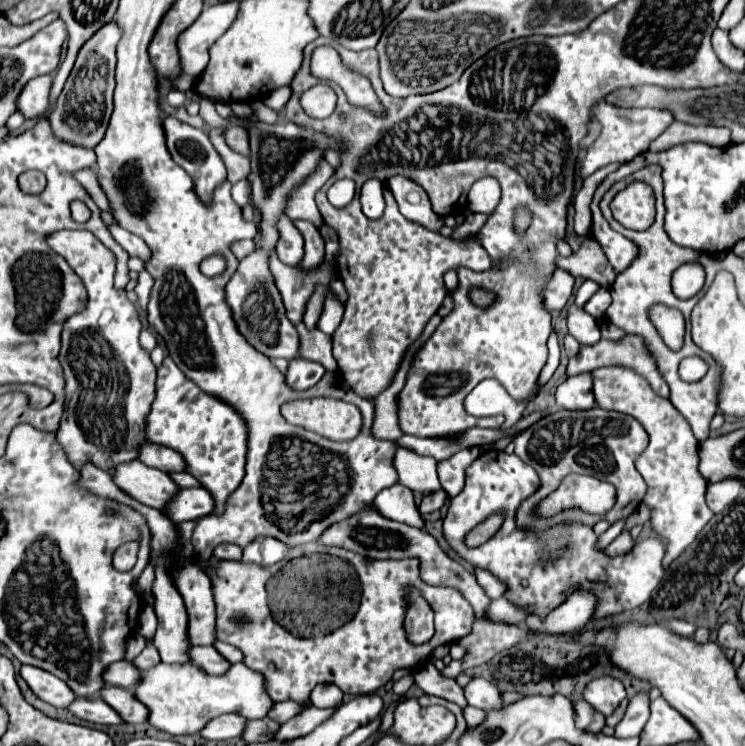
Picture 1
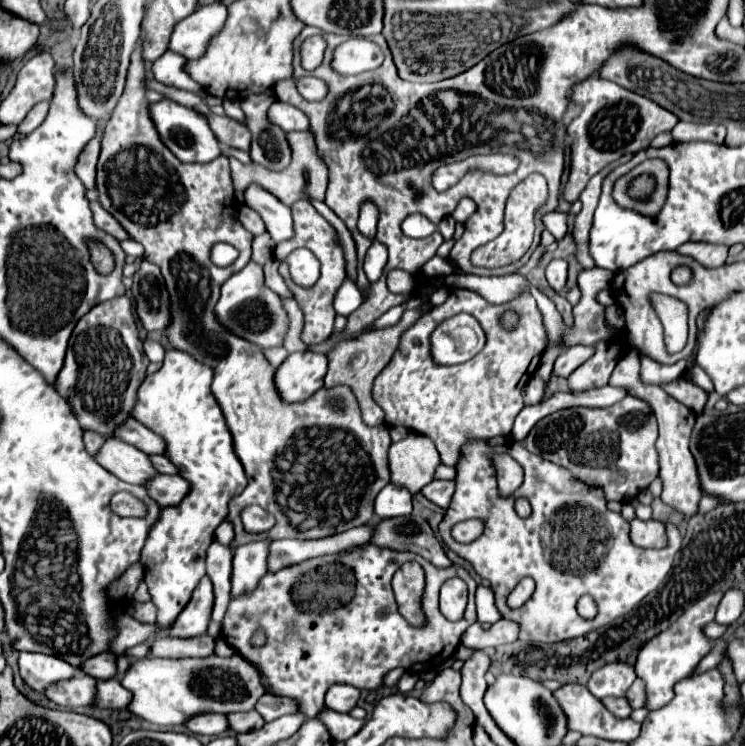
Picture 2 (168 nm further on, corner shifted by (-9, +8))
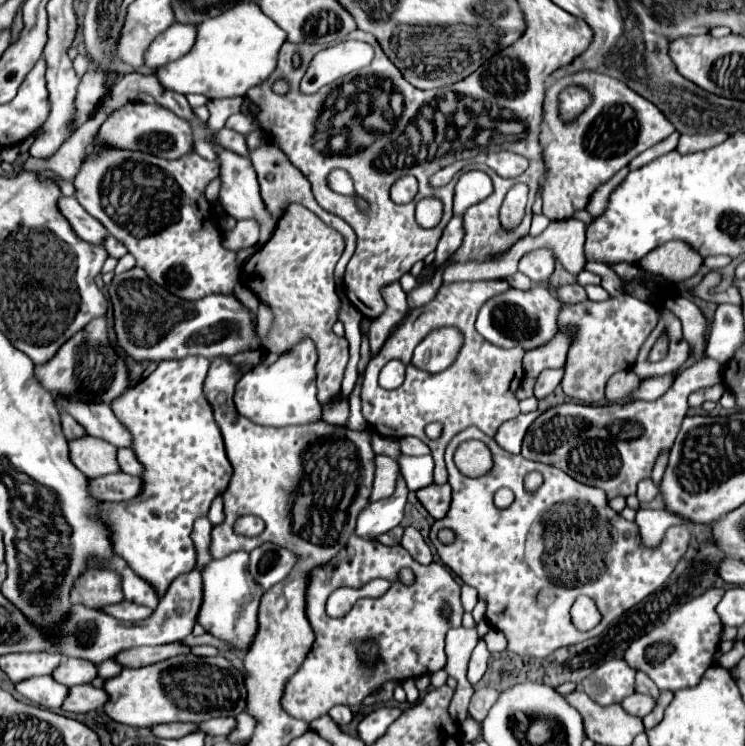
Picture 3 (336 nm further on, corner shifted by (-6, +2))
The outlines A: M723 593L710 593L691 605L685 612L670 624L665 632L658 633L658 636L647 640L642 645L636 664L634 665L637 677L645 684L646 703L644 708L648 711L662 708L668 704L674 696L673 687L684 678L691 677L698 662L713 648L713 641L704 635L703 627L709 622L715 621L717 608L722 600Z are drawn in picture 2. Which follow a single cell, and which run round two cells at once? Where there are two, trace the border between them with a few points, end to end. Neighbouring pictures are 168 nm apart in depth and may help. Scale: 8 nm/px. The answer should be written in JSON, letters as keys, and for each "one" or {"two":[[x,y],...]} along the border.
{"A":"one"}

